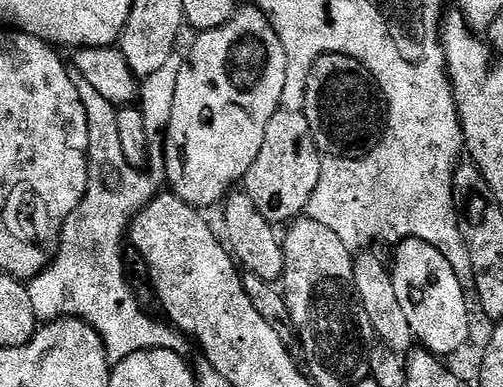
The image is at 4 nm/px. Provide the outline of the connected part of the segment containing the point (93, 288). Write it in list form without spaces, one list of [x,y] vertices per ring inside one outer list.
[[[74,68],[69,69],[69,80],[73,80],[73,88],[77,88],[77,96],[81,96],[89,120],[87,191],[81,204],[77,204],[65,220],[55,257],[38,276],[26,283],[35,317],[43,324],[56,318],[81,318],[88,322],[103,341],[107,361],[112,364],[133,356],[138,350],[172,350],[186,355],[184,335],[166,321],[150,318],[139,307],[123,267],[123,242],[125,246],[131,221],[160,193],[161,186],[143,174],[147,172],[125,160],[117,136],[116,107],[105,100],[105,96],[100,96],[89,85],[89,80]]]

